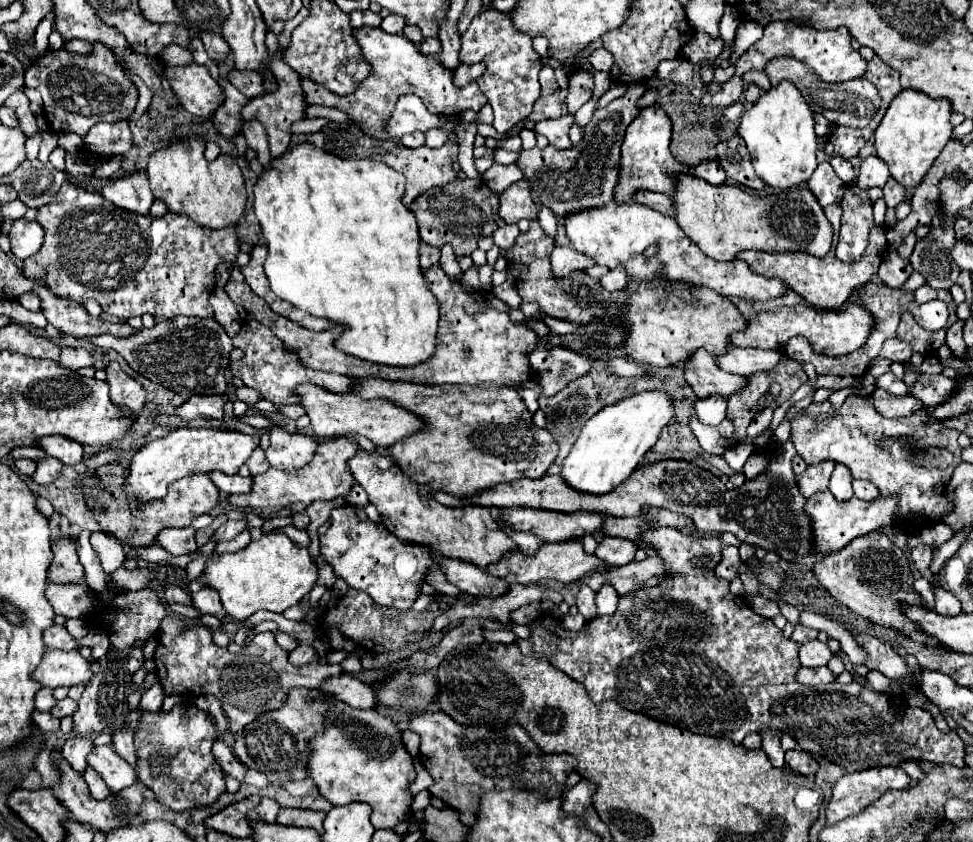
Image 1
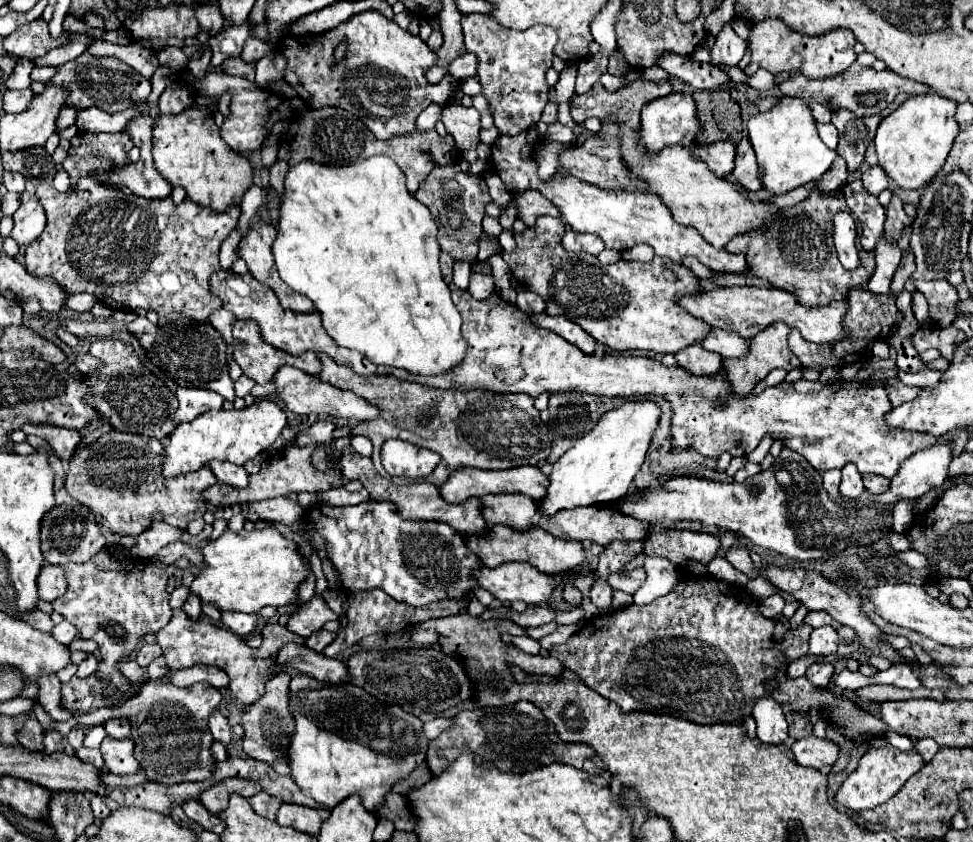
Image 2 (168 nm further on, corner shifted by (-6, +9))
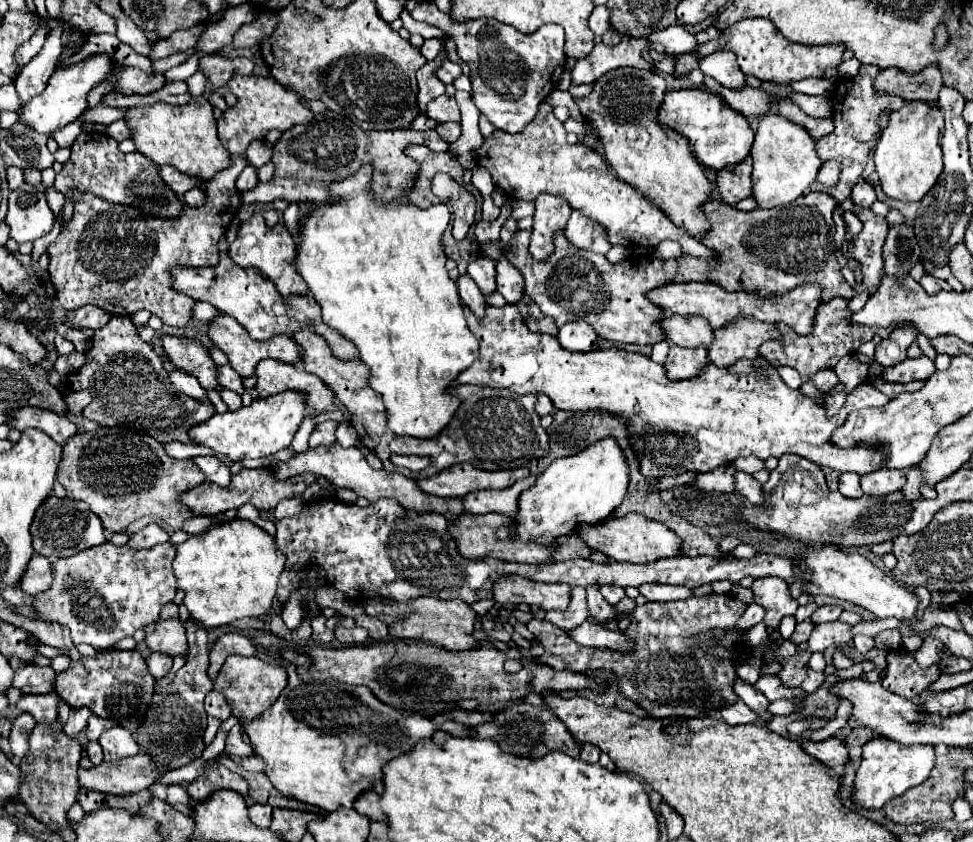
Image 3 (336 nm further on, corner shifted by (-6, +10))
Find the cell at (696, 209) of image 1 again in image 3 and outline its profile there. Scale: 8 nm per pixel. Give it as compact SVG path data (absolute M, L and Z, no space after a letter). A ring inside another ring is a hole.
M624 68L624 74L612 70L606 72L600 80L598 80L598 88L584 98L574 98L574 102L578 104L582 116L590 122L594 122L598 136L600 136L600 144L604 148L604 158L608 160L608 164L612 166L614 174L632 184L636 190L640 190L644 196L648 196L658 208L662 208L670 220L684 228L690 236L694 238L704 238L706 232L710 232L710 222L706 218L706 214L702 214L702 202L708 202L712 198L712 182L706 178L702 164L694 158L688 140L684 136L680 136L678 132L674 132L668 126L662 126L656 118L658 108L664 100L666 94L666 80L662 74L654 72L654 70L638 70L638 68Z

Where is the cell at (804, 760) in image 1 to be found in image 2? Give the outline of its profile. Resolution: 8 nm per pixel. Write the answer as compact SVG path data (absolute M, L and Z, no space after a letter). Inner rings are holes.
M804 737L792 743L794 757L804 767L820 769L824 765L834 765L838 759L840 747L830 739L818 739L818 737Z

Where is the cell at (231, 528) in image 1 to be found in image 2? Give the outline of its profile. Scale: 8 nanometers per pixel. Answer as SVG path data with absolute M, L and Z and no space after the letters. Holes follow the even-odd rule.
M274 497L262 503L250 503L248 511L256 511L266 521L276 521L284 525L292 525L302 517L302 507L290 497Z

